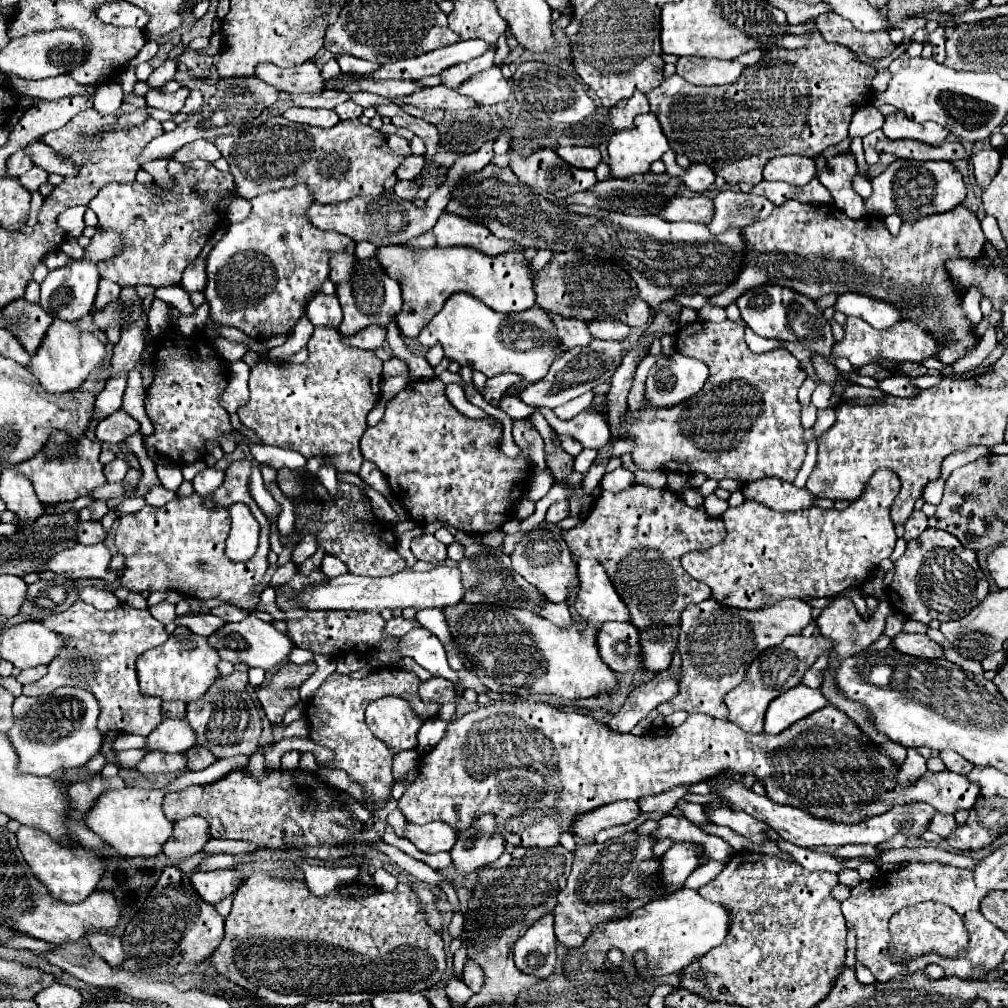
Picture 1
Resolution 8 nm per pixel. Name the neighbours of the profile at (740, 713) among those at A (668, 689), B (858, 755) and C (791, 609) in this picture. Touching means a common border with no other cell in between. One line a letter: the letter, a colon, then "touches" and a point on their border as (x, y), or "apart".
A: apart
B: touches (741, 727)
C: touches (747, 669)

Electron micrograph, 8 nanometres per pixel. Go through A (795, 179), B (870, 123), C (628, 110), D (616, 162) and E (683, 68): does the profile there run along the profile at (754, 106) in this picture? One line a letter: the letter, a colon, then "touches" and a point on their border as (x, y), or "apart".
A: touches (784, 155)
B: touches (852, 117)
C: touches (648, 102)
D: touches (661, 128)
E: touches (712, 85)

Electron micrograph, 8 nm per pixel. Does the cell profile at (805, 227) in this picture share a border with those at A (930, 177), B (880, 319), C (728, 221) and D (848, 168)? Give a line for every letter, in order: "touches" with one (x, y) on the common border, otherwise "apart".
A: touches (932, 214)
B: touches (875, 298)
C: touches (759, 220)
D: touches (848, 216)

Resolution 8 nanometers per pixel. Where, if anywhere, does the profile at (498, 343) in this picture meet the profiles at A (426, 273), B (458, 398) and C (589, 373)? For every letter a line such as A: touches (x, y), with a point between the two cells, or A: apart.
A: touches (479, 301)
B: apart
C: touches (547, 370)

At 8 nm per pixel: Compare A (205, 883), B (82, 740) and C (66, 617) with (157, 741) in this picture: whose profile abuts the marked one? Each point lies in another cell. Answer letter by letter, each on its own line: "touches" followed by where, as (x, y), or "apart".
A: apart
B: apart
C: touches (154, 727)

